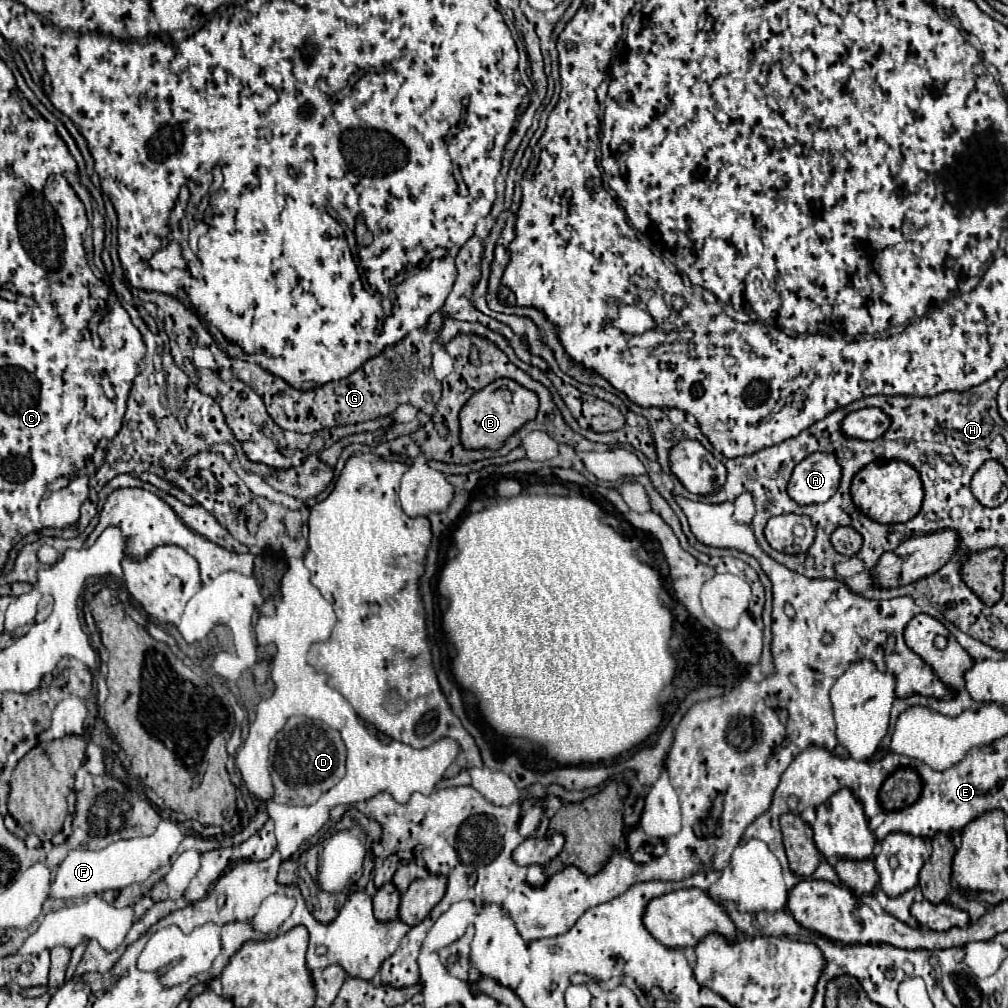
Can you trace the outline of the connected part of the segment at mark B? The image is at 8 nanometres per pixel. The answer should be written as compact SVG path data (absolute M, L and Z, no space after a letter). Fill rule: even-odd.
M497 378L489 386L481 388L469 398L461 410L461 442L465 448L499 448L503 442L517 432L525 422L533 420L539 408L539 398L531 390L525 390L521 384L511 378Z

